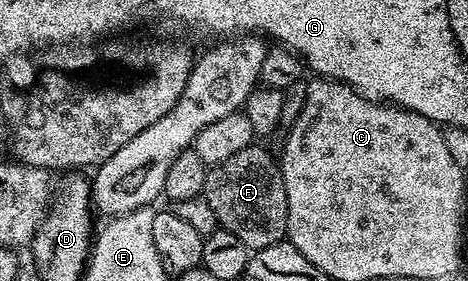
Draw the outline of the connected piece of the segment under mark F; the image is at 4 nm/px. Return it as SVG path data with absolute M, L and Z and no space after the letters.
M252 143L245 146L237 155L225 159L225 163L213 165L208 168L203 198L213 207L213 215L217 215L220 226L225 231L233 231L241 243L245 243L248 251L264 249L273 243L284 240L287 237L287 196L285 195L285 183L280 172L281 165L278 160L271 158L267 149L262 149L262 144Z

